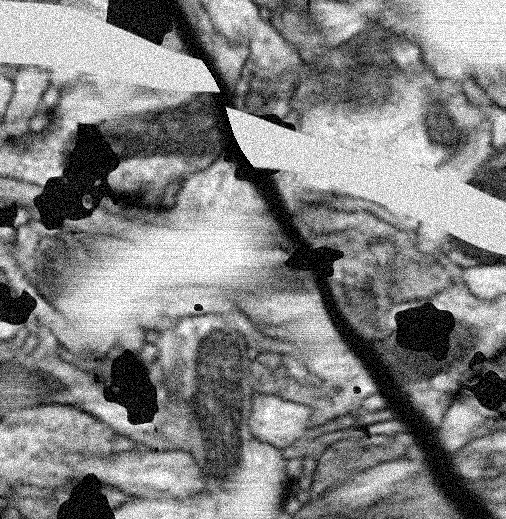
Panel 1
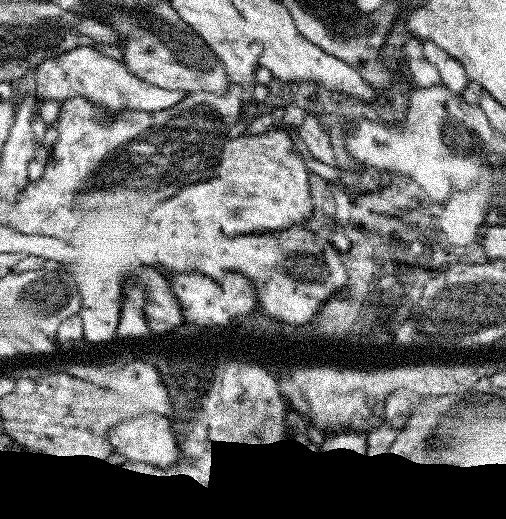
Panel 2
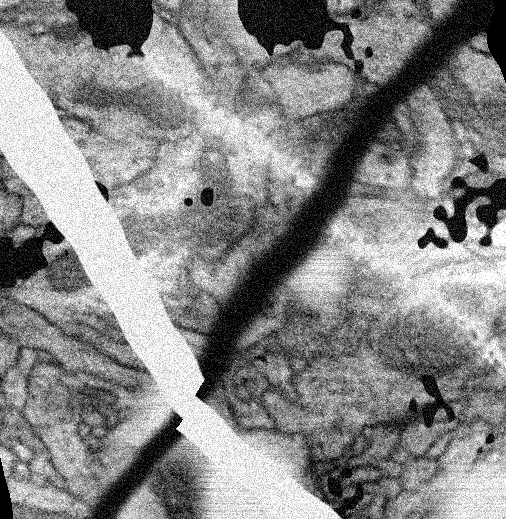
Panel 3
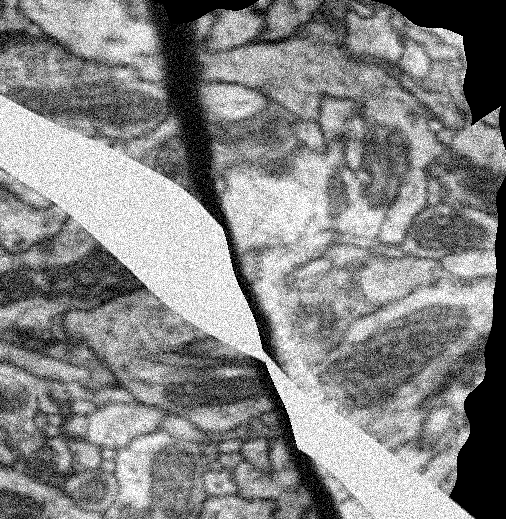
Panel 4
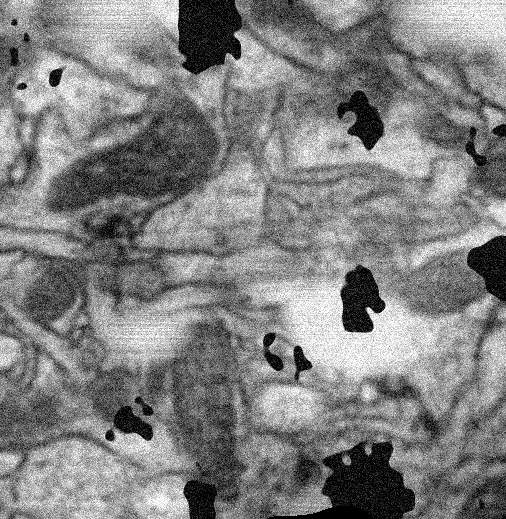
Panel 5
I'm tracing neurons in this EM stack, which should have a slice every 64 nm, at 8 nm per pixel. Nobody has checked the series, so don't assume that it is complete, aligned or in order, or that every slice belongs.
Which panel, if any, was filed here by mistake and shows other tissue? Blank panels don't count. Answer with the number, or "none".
none

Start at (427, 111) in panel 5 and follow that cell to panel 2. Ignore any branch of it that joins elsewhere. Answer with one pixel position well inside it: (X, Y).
(443, 141)

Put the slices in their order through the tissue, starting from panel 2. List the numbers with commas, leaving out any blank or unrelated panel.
2, 5, 1, 4, 3

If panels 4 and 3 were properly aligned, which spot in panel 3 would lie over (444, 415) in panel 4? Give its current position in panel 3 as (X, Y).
(504, 394)

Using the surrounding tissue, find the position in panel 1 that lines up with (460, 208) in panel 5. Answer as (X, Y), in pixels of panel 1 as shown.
(437, 269)

